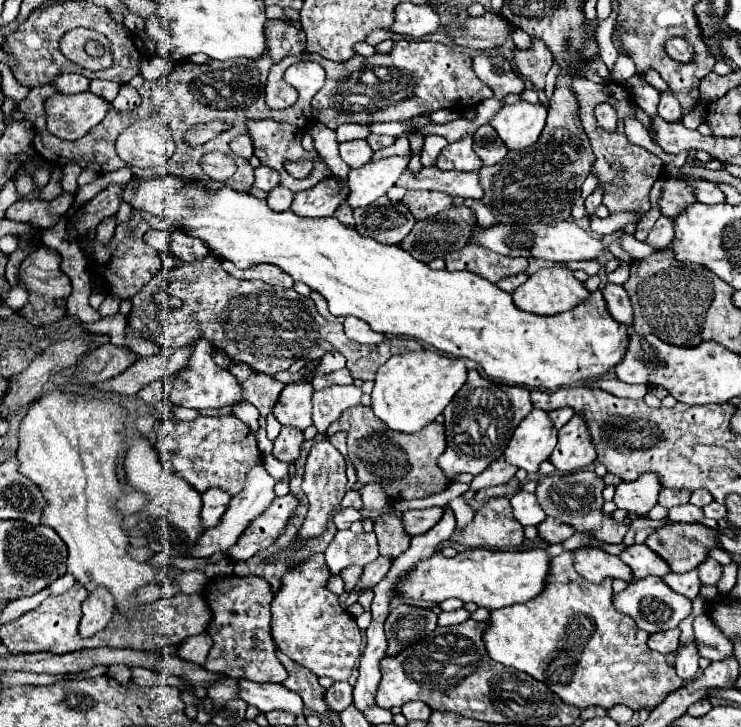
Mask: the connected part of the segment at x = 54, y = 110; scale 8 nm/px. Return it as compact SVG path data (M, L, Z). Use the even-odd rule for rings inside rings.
M91 91L77 95L59 93L47 101L47 125L61 139L79 139L101 123L111 107L109 101Z

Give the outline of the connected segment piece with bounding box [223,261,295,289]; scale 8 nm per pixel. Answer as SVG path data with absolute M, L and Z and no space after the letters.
M223 261L223 269L225 269L229 275L233 275L235 279L261 279L261 281L265 281L265 283L269 283L269 285L279 285L279 287L285 287L285 289L293 287L293 283L295 283L291 275L285 275L285 271L281 271L279 267L273 267L273 265L269 265L269 263L257 265L257 267L249 267L249 269L241 271L241 269L237 269L233 263Z

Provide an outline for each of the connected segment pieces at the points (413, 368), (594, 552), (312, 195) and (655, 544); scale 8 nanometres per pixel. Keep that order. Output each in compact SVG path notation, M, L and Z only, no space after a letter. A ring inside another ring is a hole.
M433 351L393 355L377 371L375 387L371 393L371 407L389 429L417 433L443 413L443 409L449 405L449 401L455 397L455 393L463 387L465 381L467 369L461 359L445 357Z
M583 549L575 555L575 569L591 583L601 583L605 577L623 579L625 583L633 581L633 571L619 557L605 553L603 549Z
M333 177L329 179L323 179L321 183L317 183L315 187L307 189L307 191L301 191L295 195L295 201L291 205L291 211L295 215L301 215L301 217L331 217L335 213L335 209L347 199L347 181L337 181Z
M665 521L657 527L645 541L645 545L661 555L673 573L687 573L697 569L705 559L709 559L709 551L717 547L719 531L705 527L701 523L673 523Z

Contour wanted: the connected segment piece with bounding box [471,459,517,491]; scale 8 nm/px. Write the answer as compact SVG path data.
M497 459L483 473L479 473L479 475L473 477L471 489L479 491L479 489L485 489L485 487L495 487L495 485L509 483L515 477L515 471L517 471L517 467L507 465L503 459Z

